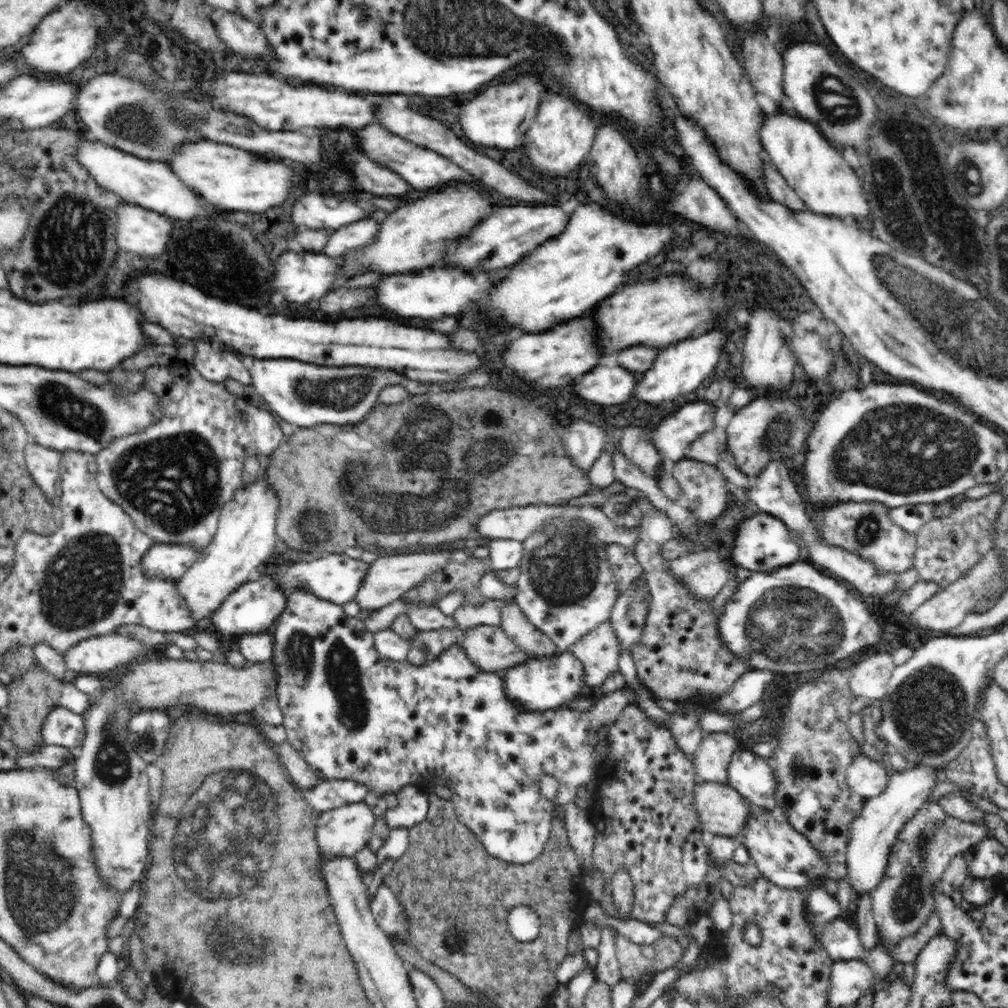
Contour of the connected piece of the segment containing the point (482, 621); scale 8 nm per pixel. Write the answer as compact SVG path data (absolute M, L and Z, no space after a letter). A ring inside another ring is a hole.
M487 600L482 604L464 603L458 607L452 617L456 621L457 627L466 631L476 625L494 625L502 624L502 600Z

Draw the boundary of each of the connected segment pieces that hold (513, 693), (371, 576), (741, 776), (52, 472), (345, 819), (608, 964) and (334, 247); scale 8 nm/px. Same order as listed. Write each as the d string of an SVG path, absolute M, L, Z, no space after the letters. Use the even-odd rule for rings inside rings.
M568 650L550 657L529 658L524 663L504 669L501 679L506 696L526 711L562 708L569 700L586 693L582 663Z
M439 550L431 553L412 553L402 554L402 556L380 556L374 562L369 564L363 580L362 588L358 590L355 601L359 604L361 610L374 610L394 602L394 600L404 597L407 591L411 591L418 584L422 584L430 575L444 570L453 554L450 551L440 552Z
M736 751L729 762L727 784L735 788L756 809L771 810L777 802L774 791L777 780L764 757L752 751Z
M34 440L26 446L26 449L23 449L23 456L30 477L50 500L56 494L55 486L56 481L59 480L61 454L62 452L59 450L45 448L35 443Z
M364 801L319 813L315 839L323 856L353 857L367 846L377 817Z
M604 927L602 929L601 942L597 950L599 953L598 965L596 966L597 981L608 984L614 989L620 980L623 980L621 969L616 957L616 932Z
M370 218L344 225L329 236L322 252L338 258L352 249L370 245L378 236L380 225L381 222Z

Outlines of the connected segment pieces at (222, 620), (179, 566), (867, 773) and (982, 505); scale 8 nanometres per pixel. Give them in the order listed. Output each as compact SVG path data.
M262 574L258 580L246 582L227 597L211 614L212 624L218 634L235 639L244 634L264 633L282 614L286 602L287 597L282 593L275 577Z
M155 543L141 558L142 572L158 580L176 581L193 565L198 552L187 544Z
M862 753L854 756L847 768L849 787L865 800L882 794L888 779L884 761L872 760Z
M993 493L979 500L964 500L950 517L932 519L915 535L914 560L911 568L918 575L918 581L936 582L940 590L960 578L963 573L976 564L984 554L993 548L994 526L1000 518L1004 498Z

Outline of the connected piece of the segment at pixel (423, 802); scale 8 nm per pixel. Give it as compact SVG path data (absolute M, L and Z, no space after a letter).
M408 785L396 793L398 806L385 812L386 826L390 830L405 826L410 828L426 820L428 814L428 795L416 785Z

